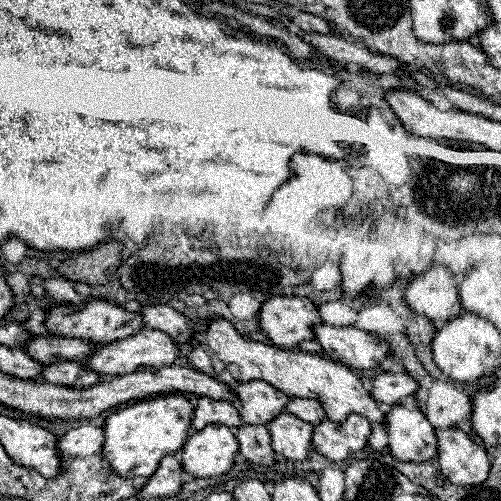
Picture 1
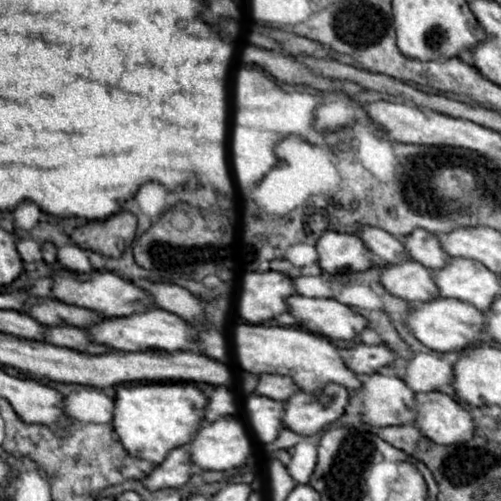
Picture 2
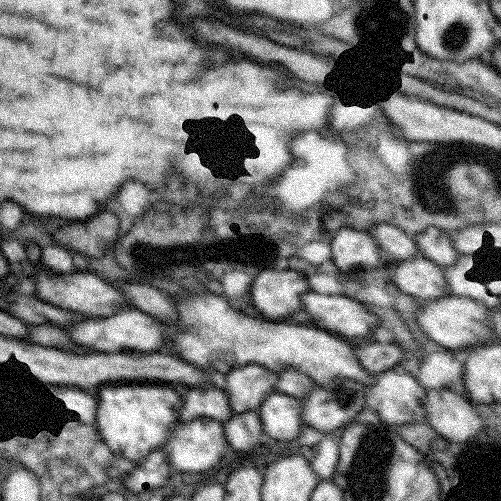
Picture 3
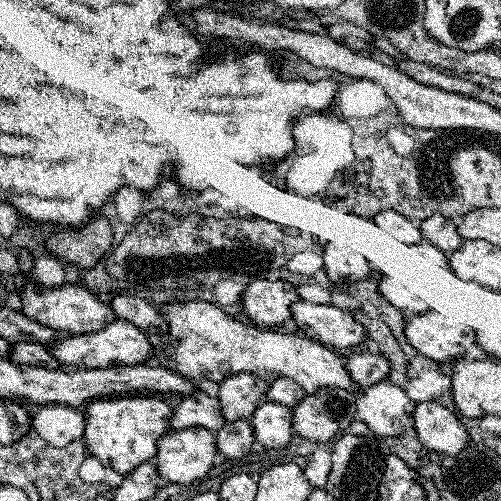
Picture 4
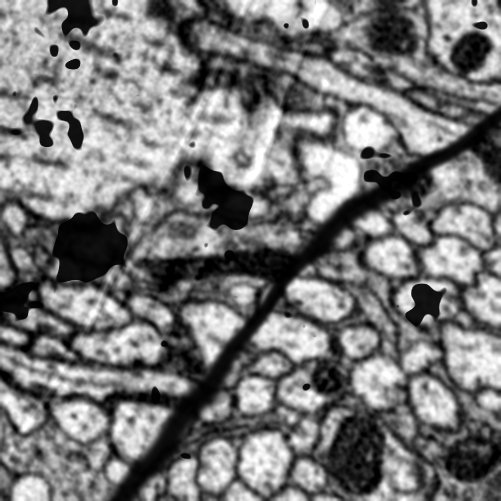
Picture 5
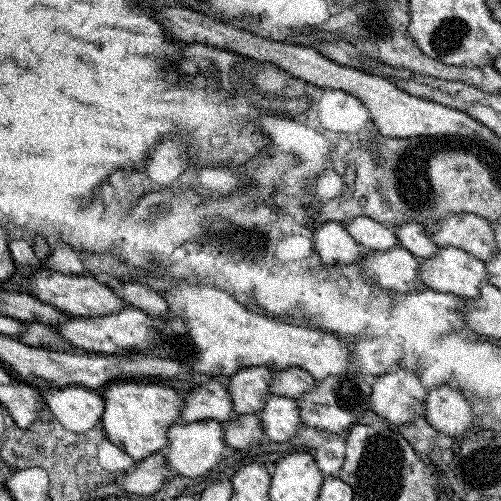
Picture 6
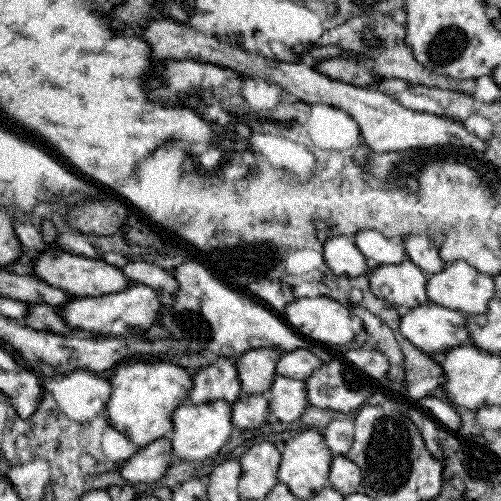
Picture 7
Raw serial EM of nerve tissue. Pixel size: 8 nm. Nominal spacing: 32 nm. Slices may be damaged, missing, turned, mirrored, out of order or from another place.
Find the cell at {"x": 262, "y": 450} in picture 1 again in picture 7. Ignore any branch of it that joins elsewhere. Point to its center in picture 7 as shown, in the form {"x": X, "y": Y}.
{"x": 252, "y": 412}

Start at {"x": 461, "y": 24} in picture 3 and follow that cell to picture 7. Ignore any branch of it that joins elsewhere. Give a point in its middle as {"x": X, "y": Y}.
{"x": 448, "y": 31}

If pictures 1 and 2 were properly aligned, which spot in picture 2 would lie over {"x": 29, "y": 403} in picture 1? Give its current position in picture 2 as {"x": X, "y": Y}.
{"x": 38, "y": 364}

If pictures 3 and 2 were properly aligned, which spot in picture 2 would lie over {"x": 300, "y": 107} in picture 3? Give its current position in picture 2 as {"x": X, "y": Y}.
{"x": 280, "y": 109}

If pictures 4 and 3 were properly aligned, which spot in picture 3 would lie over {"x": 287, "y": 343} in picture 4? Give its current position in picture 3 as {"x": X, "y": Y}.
{"x": 293, "y": 333}

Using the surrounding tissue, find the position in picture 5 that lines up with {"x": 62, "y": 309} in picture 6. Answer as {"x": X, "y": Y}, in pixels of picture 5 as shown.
{"x": 66, "y": 320}

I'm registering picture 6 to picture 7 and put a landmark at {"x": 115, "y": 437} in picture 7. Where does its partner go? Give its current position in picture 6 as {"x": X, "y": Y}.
{"x": 110, "y": 448}

